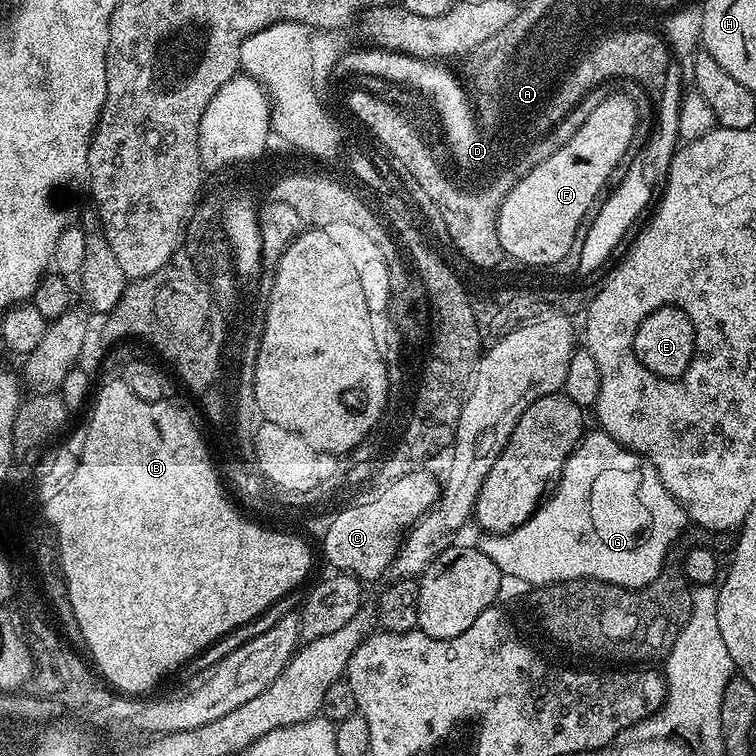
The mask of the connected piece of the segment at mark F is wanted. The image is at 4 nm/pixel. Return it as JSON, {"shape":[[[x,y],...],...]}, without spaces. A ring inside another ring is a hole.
{"shape":[[[608,95],[562,150],[530,169],[510,190],[496,218],[496,230],[509,251],[516,252],[519,260],[533,260],[537,266],[555,266],[570,250],[583,215],[601,199],[600,191],[609,187],[608,179],[616,167],[625,163],[635,136],[635,102],[628,96]]]}

